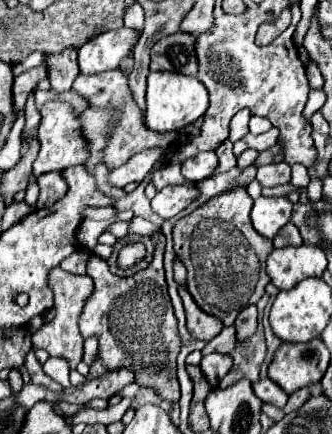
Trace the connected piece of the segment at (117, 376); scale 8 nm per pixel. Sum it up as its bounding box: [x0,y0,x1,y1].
[61,367,133,403]

